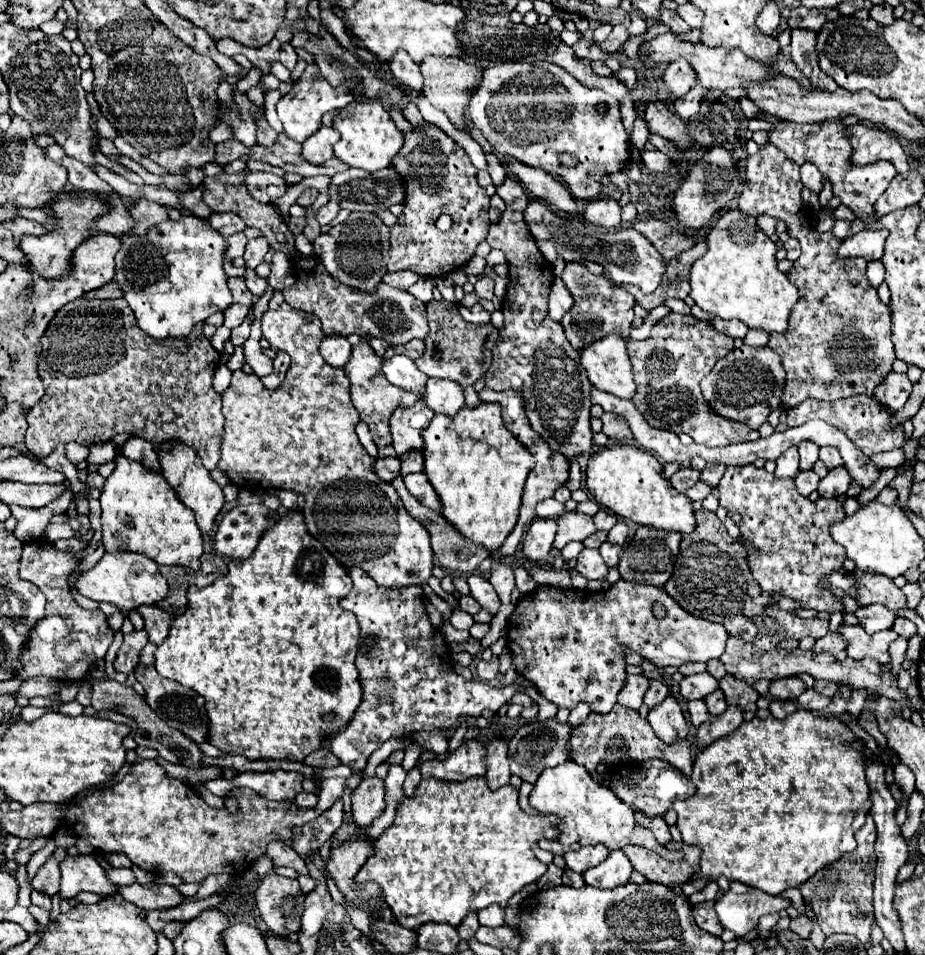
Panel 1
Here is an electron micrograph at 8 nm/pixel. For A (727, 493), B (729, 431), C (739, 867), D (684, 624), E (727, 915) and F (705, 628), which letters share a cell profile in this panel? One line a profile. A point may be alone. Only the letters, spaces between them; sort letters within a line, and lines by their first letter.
A
B
C
D F
E

